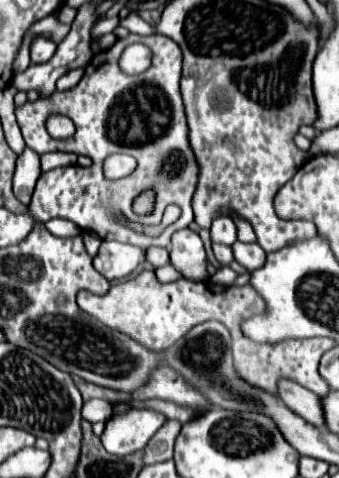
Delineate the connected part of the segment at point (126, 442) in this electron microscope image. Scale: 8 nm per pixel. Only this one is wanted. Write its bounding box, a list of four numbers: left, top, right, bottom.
[101,410,165,456]

